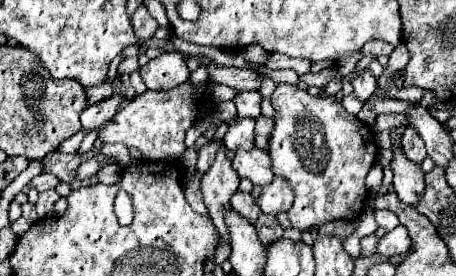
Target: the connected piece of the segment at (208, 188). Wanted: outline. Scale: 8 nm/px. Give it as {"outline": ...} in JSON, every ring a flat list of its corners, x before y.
{"outline":[[213,139,219,145,217,157,207,173,201,177,201,191,205,197,205,205,209,209,209,215,219,231,219,235,227,241,227,227,223,225,223,209,229,207,231,195,239,187,239,175,231,167,231,159,227,157,227,149,223,145,223,139]]}

